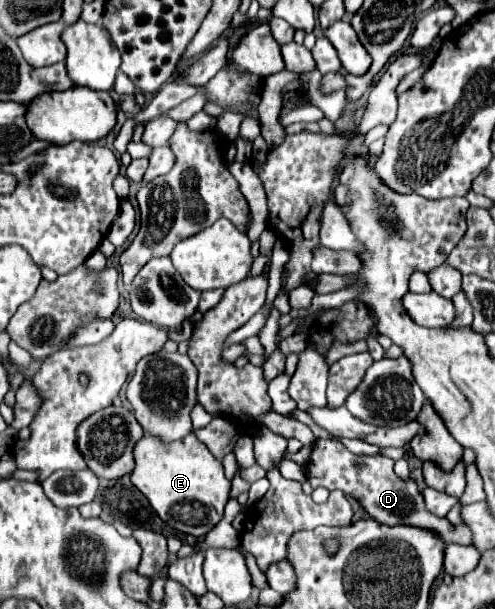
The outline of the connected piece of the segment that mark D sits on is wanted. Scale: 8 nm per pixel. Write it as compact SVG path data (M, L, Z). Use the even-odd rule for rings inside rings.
M315 440L313 442L313 452L311 458L305 466L309 484L313 488L325 486L327 490L341 490L345 496L355 498L363 510L375 518L381 524L387 526L397 526L397 524L407 524L407 526L417 526L435 532L445 544L455 542L455 544L471 544L471 532L465 528L465 524L453 526L447 518L437 518L425 508L423 494L417 488L417 482L413 478L399 478L393 472L393 460L385 456L357 456L349 452L341 442L333 440ZM355 464L363 464L363 468L357 468Z

